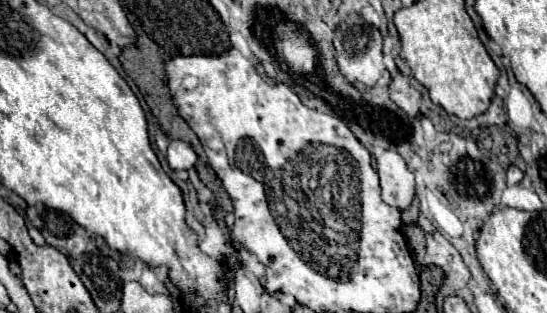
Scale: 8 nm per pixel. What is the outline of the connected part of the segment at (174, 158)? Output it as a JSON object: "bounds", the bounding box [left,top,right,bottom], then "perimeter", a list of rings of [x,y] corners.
{"bounds":[168,139,196,171],"perimeter":[[[172,139],[170,145],[168,145],[168,165],[170,169],[174,171],[182,171],[182,169],[190,169],[194,167],[196,163],[196,153],[192,151],[192,147],[184,141],[178,141],[178,139]]]}

